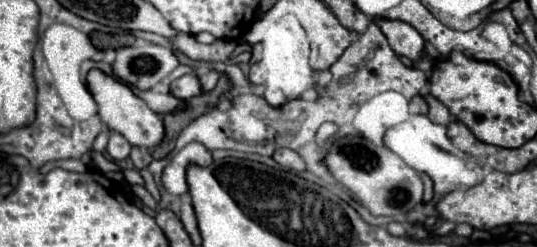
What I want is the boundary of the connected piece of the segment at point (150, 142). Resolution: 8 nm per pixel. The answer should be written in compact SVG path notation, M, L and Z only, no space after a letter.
M93 68L87 74L87 88L89 88L89 92L93 92L93 100L97 100L97 114L101 116L101 122L109 130L125 136L125 140L129 140L131 146L153 148L161 142L163 124L161 124L159 116L153 110L149 110L149 106L141 98L137 98L127 84L121 84L121 80L107 76L101 70Z

